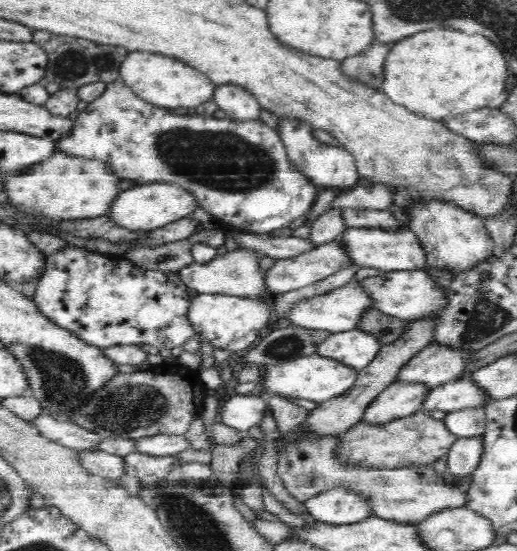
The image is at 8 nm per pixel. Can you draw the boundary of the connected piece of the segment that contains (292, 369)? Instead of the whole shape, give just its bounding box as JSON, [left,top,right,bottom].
[263,354,360,403]

